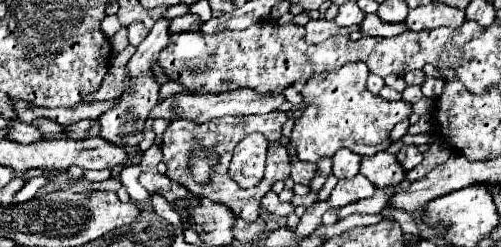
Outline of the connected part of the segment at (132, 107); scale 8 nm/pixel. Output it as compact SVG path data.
M160 18L154 28L150 30L148 38L136 48L134 56L128 62L128 70L130 70L130 86L128 90L118 98L118 102L106 110L102 116L98 116L98 124L100 124L100 138L108 138L110 144L116 146L134 146L138 148L142 138L144 138L144 122L148 120L150 110L154 108L154 104L158 102L158 90L160 84L156 82L156 76L152 72L152 66L158 62L158 54L166 48L168 44L168 20Z

